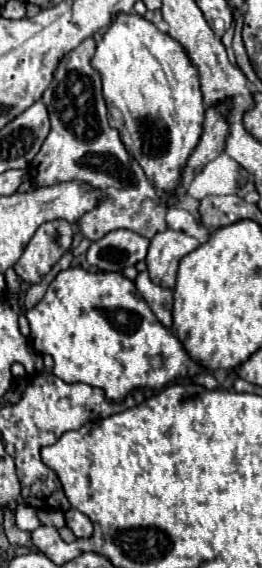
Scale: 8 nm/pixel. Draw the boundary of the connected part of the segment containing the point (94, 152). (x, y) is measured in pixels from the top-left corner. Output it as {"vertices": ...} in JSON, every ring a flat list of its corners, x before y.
{"vertices":[[87,37,61,59,53,81,41,97,49,111,51,131,33,159,35,183,39,187,53,187,67,181,85,181,101,191,97,205,79,219,81,233,91,241,117,229,129,229,151,239,155,233,167,229,167,207,161,203,161,197,145,177,141,165,123,147,119,131,109,127,101,93,101,75,91,65,93,55,95,39]]}

